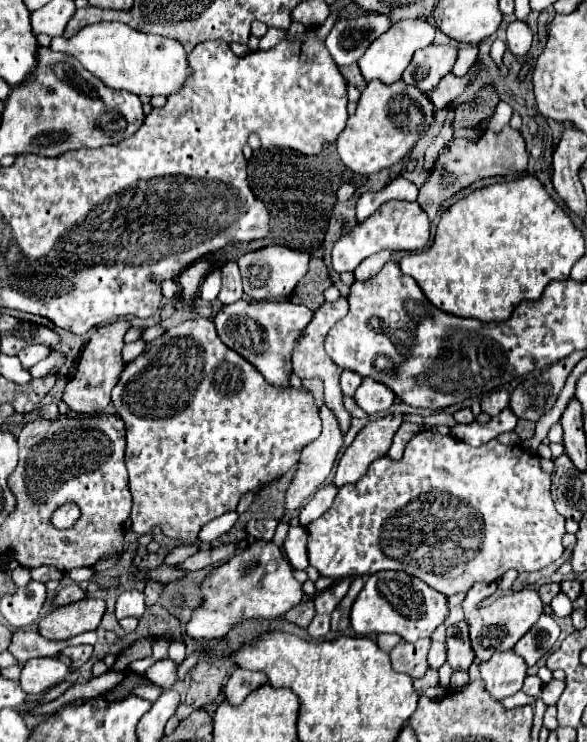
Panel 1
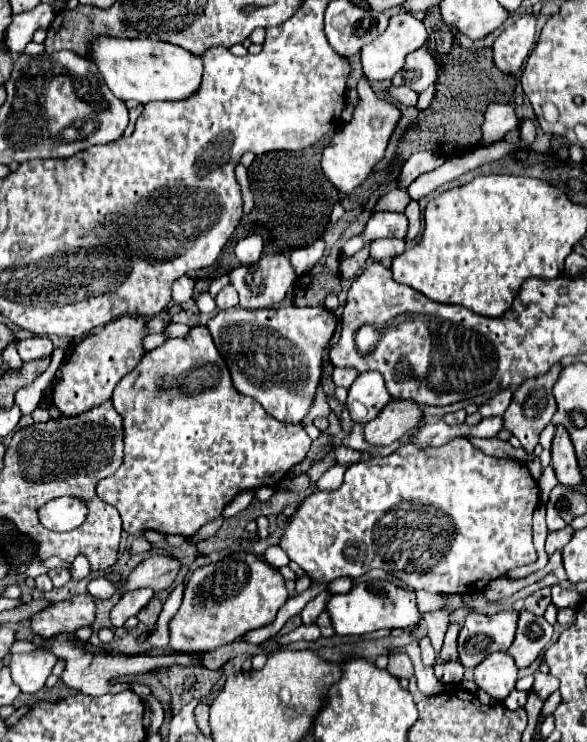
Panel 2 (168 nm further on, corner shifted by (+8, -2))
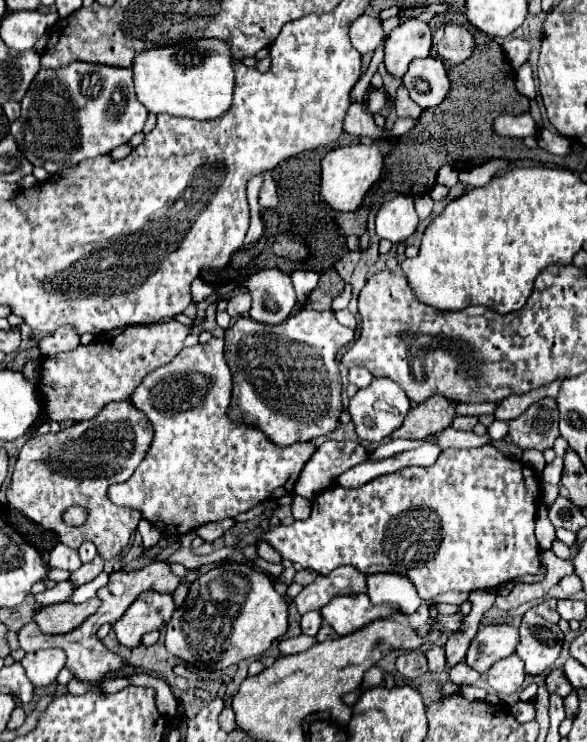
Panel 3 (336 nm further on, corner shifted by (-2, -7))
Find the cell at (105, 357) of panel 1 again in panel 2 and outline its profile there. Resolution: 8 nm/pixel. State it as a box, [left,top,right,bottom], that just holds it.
[52,316,144,416]

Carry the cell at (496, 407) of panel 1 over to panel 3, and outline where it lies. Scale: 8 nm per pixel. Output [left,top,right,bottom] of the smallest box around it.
[494,381,560,421]

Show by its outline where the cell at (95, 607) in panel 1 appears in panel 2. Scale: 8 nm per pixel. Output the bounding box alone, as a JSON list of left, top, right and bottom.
[32,594,96,638]

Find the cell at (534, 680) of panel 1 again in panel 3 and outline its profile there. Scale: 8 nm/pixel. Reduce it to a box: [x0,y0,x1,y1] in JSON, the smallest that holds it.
[510,701,534,723]

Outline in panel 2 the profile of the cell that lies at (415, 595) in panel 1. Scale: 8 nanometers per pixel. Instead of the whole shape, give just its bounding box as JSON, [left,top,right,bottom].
[326,580,422,636]

